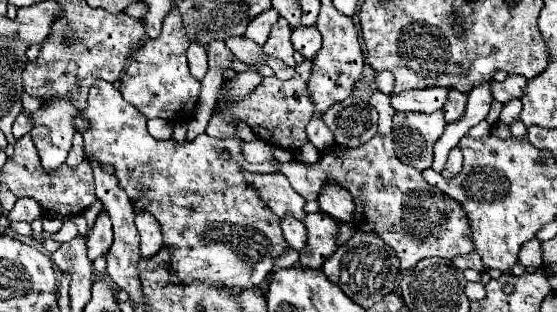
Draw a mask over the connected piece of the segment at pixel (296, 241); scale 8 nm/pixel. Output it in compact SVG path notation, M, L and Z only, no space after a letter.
M287 214L285 218L281 218L281 230L283 230L283 236L285 236L289 248L303 250L305 238L307 238L307 230L305 230L303 222L299 222L297 218Z

